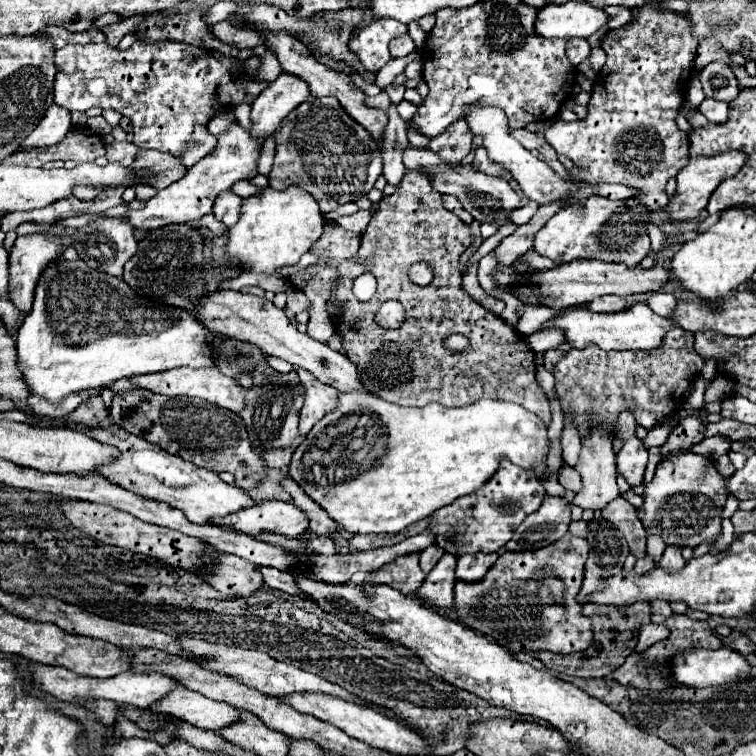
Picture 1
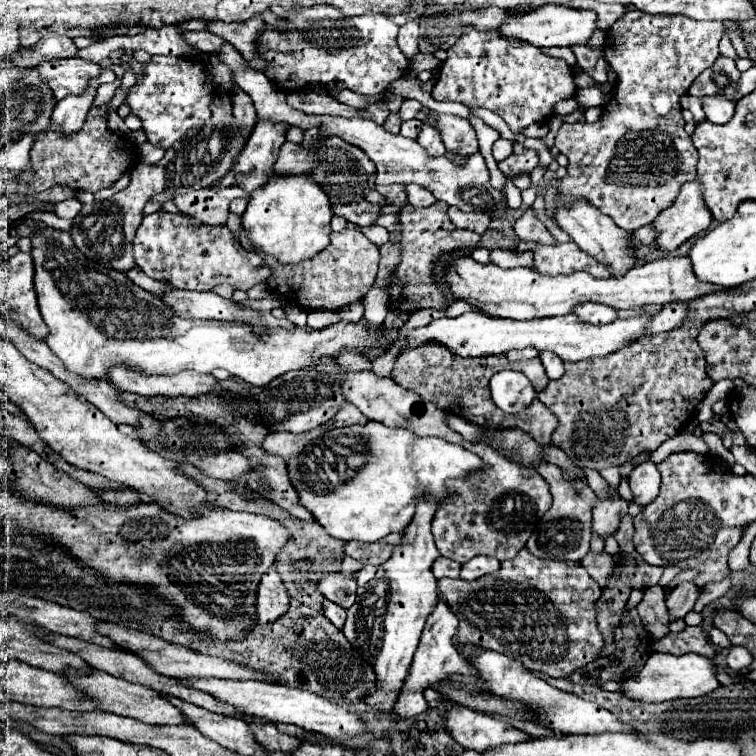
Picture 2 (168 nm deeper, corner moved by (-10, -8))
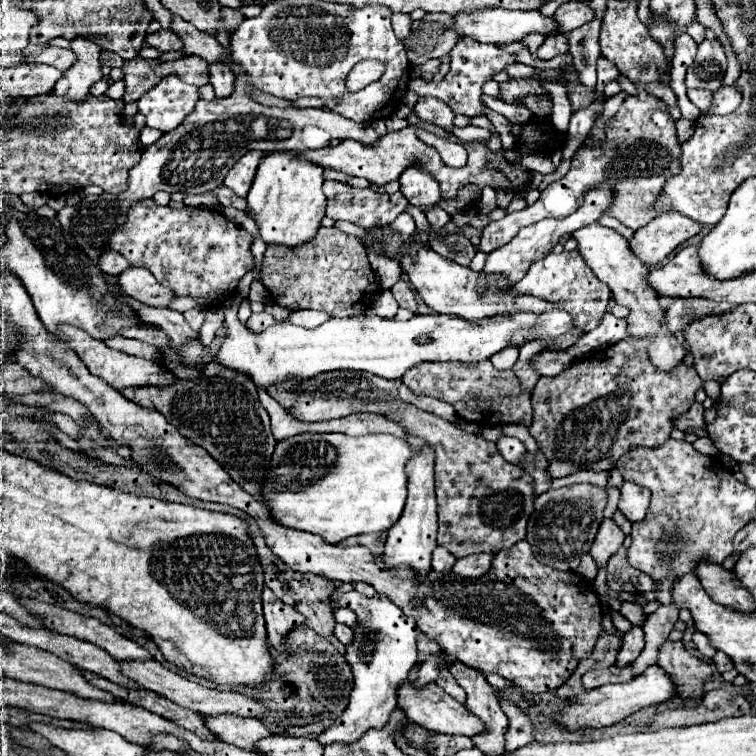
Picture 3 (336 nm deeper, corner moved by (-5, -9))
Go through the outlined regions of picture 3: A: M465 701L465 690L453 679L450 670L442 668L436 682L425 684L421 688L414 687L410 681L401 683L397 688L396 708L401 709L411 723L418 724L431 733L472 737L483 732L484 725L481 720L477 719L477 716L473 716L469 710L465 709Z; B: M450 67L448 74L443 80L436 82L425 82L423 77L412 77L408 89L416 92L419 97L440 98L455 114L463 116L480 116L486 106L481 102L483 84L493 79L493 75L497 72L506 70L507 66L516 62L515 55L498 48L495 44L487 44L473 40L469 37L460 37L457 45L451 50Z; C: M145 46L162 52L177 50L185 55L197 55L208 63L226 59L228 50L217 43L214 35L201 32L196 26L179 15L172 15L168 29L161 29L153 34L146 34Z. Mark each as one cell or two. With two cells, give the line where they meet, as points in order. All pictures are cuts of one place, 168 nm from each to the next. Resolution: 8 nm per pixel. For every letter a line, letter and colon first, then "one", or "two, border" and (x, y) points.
A: two, border (435, 683), (449, 694), (463, 704)
B: one
C: two, border (167, 29), (171, 30), (178, 37), (181, 41), (182, 49)

